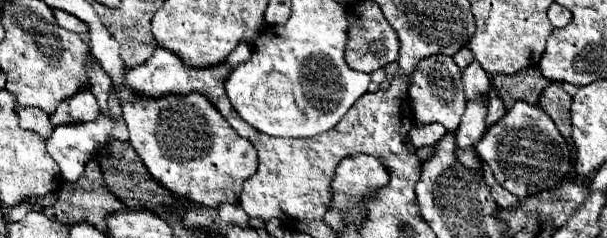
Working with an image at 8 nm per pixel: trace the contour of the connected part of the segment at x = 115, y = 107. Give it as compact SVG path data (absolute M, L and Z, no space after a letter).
M115 89L111 91L107 103L109 115L101 113L95 121L89 121L87 125L57 125L53 135L47 139L47 151L61 167L61 175L65 181L77 181L83 175L83 165L103 149L109 137L127 141L127 125L123 125L123 119L119 117L119 93L115 93Z

